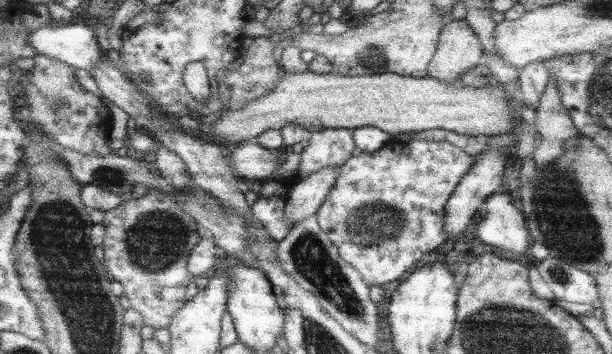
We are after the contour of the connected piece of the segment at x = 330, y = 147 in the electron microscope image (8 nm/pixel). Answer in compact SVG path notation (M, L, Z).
M325 128L324 130L318 130L310 136L308 145L301 151L299 171L313 173L326 167L340 166L343 162L346 162L347 158L350 158L354 154L354 149L353 134L350 134L349 129Z

